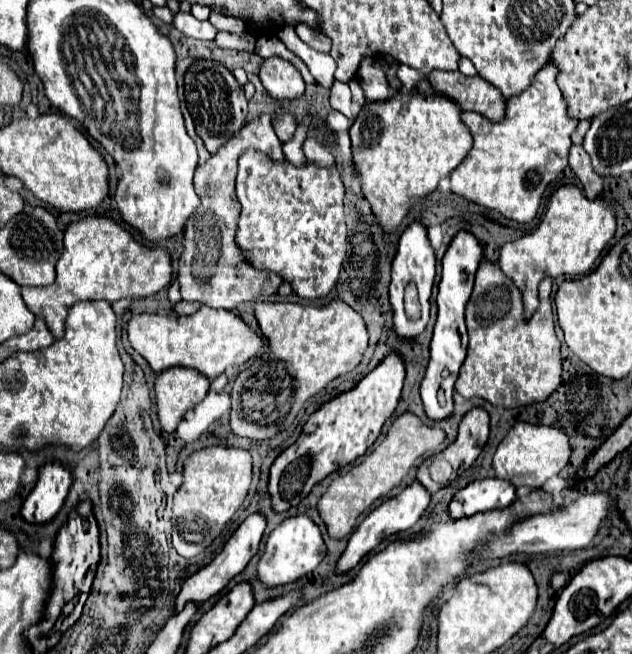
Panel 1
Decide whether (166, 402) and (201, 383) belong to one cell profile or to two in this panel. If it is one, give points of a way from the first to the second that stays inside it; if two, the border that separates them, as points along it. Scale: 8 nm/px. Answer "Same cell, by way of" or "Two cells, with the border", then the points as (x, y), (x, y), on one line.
Same cell, by way of (183, 393)

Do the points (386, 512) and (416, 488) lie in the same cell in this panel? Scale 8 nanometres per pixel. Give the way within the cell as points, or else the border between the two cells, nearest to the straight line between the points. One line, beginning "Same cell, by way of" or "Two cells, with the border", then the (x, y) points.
Same cell, by way of (403, 508)

